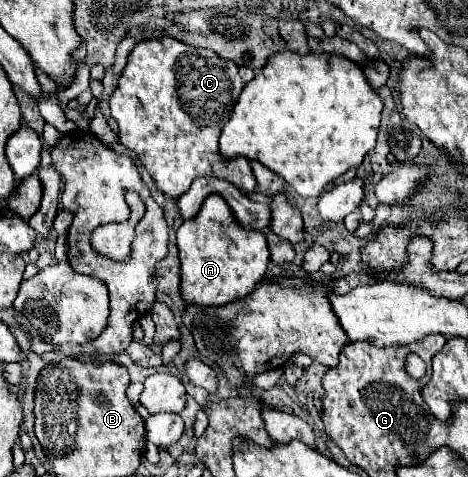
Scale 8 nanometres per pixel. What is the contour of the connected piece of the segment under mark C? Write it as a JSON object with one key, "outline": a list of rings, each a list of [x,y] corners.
{"outline":[[[174,38],[142,40],[128,56],[128,64],[118,80],[118,88],[110,96],[110,110],[112,118],[118,122],[120,142],[138,156],[140,164],[148,170],[154,184],[166,198],[176,200],[200,176],[228,180],[230,184],[238,186],[244,194],[252,194],[256,190],[256,178],[250,170],[250,162],[246,158],[224,162],[218,152],[220,130],[228,122],[242,88],[244,80],[240,78],[238,66],[234,62],[222,60],[216,54],[200,56],[194,48]]]}

